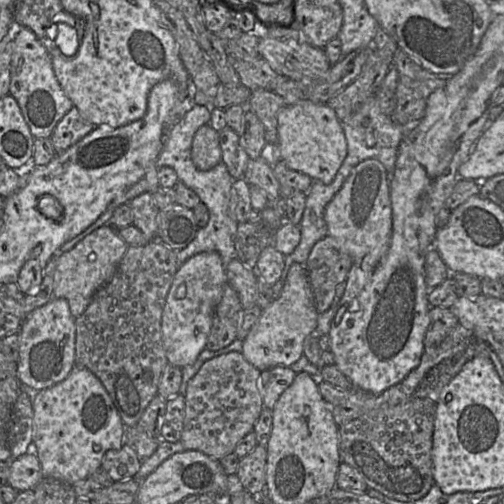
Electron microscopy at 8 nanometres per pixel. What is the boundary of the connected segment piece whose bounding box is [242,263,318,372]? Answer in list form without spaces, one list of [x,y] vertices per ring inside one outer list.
[[[294,263],[288,272],[281,295],[262,310],[261,316],[243,340],[242,354],[259,371],[275,366],[290,367],[302,355],[304,340],[315,332],[318,312],[305,266]]]

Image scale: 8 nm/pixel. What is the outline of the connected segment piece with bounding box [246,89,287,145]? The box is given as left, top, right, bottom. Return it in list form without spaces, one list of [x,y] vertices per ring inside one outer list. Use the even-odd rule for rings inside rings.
[[[257,89],[251,92],[246,108],[253,111],[261,121],[268,143],[277,144],[277,114],[285,105],[284,99],[272,90]]]

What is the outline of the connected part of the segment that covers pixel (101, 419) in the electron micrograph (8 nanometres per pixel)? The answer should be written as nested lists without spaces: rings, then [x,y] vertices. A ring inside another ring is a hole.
[[[74,366],[61,382],[32,395],[35,455],[43,478],[74,485],[101,468],[106,451],[124,445],[125,425],[100,379],[84,367]]]

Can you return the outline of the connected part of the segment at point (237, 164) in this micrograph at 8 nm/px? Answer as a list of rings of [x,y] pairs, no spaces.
[[[226,126],[219,131],[219,144],[221,148],[221,162],[223,162],[233,179],[244,176],[249,156],[240,145],[238,134]]]

